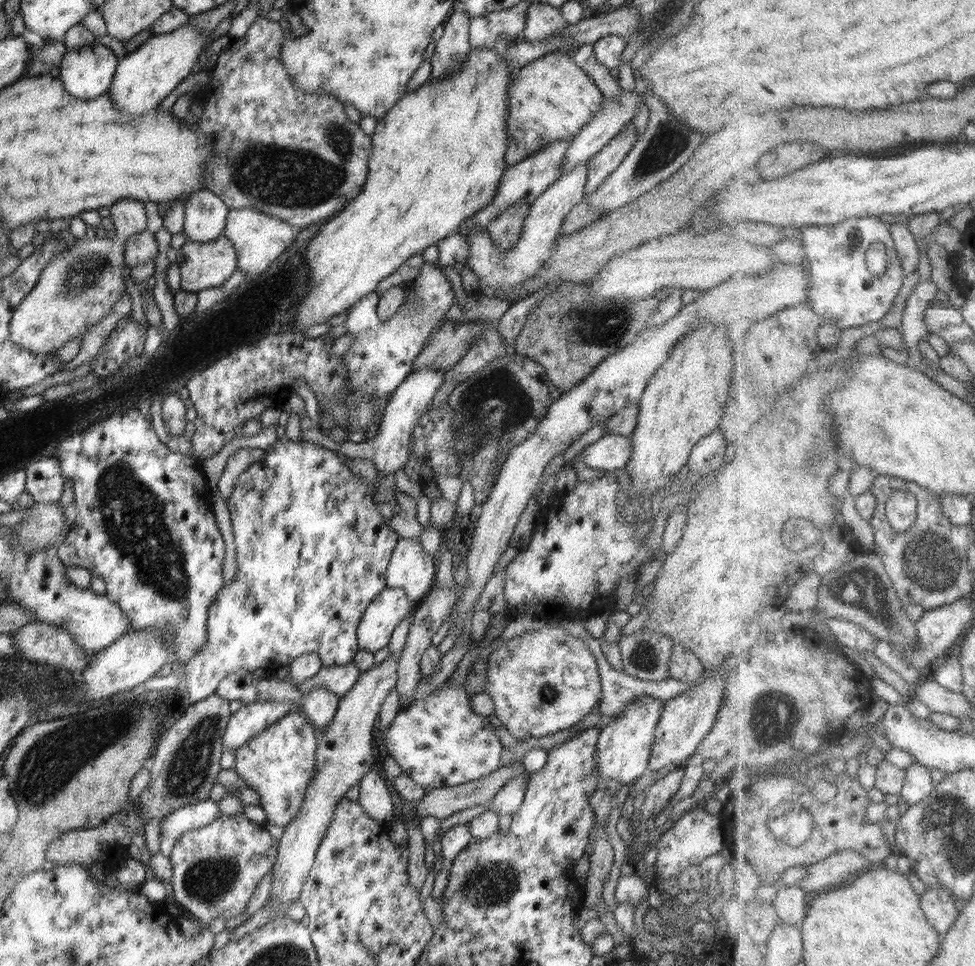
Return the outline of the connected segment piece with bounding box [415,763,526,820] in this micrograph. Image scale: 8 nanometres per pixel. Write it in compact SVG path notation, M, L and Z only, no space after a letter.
M510 764L497 768L493 773L458 786L426 789L426 795L415 805L420 818L425 815L444 820L460 810L490 802L502 787L526 772L524 765Z

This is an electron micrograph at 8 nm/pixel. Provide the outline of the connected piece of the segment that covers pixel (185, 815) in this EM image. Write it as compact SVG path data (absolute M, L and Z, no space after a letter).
M212 799L188 804L177 811L167 814L161 820L160 852L169 857L182 836L210 824L221 814L219 803Z

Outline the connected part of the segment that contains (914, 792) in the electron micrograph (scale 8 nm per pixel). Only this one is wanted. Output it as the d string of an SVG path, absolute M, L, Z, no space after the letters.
M916 763L907 769L907 779L902 798L904 805L911 806L926 799L935 792L938 784L932 778L932 769L922 763Z

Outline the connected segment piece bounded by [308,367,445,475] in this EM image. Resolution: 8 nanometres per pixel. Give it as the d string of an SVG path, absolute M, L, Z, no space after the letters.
M421 368L411 371L411 373L402 381L398 388L390 396L388 405L384 408L384 415L380 419L378 425L378 433L374 435L374 439L354 438L350 441L333 441L324 436L320 430L312 427L308 437L312 442L322 444L324 449L342 453L344 457L350 459L361 458L370 461L378 470L378 473L388 475L402 469L408 458L410 458L409 440L412 438L412 432L416 428L416 424L420 422L422 414L428 410L428 406L432 404L432 400L445 381L445 370Z

